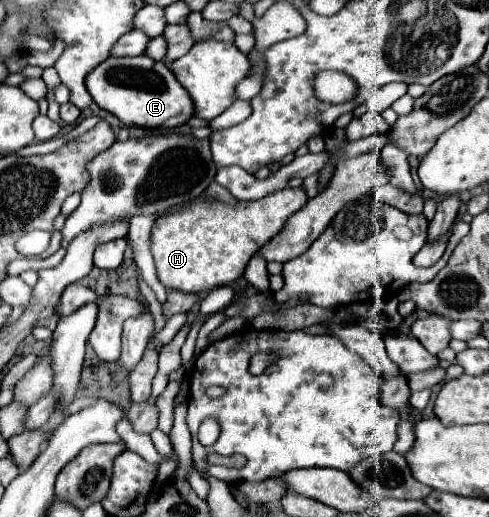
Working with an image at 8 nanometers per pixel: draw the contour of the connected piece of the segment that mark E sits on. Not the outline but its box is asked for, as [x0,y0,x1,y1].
[86,54,194,128]

